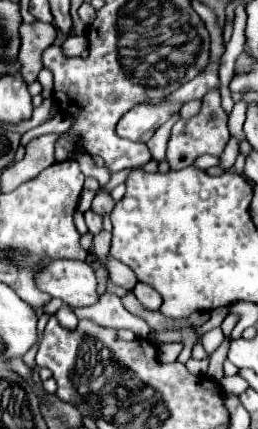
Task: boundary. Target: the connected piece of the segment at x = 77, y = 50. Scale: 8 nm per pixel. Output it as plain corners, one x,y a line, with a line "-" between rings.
85,35
69,36
62,44
67,57
80,56
88,48
88,39

